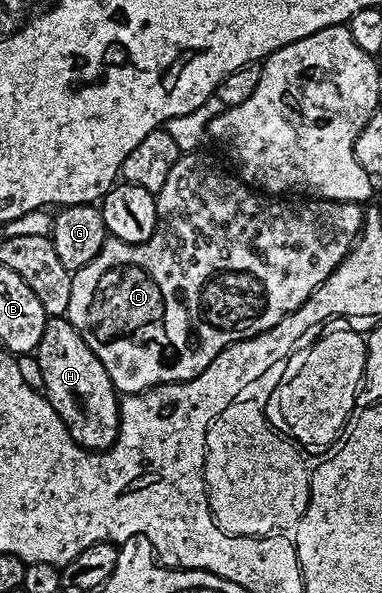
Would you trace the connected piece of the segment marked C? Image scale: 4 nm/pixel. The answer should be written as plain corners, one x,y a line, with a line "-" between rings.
195,151
183,153
178,162
168,171
168,179
162,190
156,194
158,202
158,222
154,228
154,234
150,236
143,245
133,245
123,241
108,239
104,247
100,247
100,255
92,259
84,267
73,270
70,282
72,283
72,299
68,299
68,311
66,317
76,331
92,347
96,359
104,363
104,371
112,379
115,390
119,394
143,393
145,389
153,389
156,385
170,385
174,381
190,381
216,355
220,355
222,349
227,349
237,341
247,341
250,337
260,335
268,331
268,327
276,327
284,315
296,311
300,303
304,303
340,267
340,263
350,254
350,248
358,240
364,224
364,209
361,204
353,201
324,201
321,199
279,199
274,195
263,195
245,185
233,172
221,169
214,165
210,157
205,157
205,152

